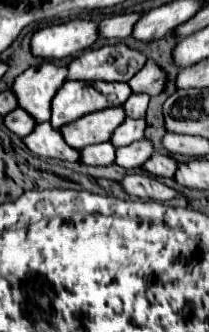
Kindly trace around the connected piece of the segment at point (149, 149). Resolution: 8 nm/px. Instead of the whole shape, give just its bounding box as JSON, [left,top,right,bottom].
[115,138,153,168]

